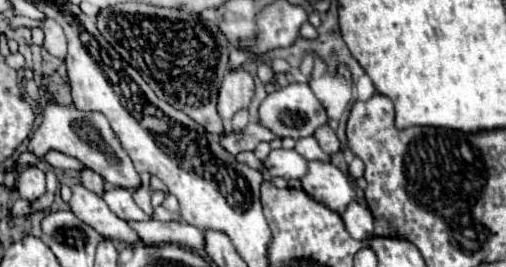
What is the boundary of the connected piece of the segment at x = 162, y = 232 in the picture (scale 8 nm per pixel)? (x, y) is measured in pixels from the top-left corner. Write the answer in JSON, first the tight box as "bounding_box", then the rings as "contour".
{"bounding_box":[128,220,204,250],"contour":[[[146,220],[146,222],[128,222],[130,228],[140,236],[144,244],[180,244],[196,250],[204,250],[204,234],[200,228],[190,226],[190,224],[178,224],[178,222],[156,222],[156,220]]]}

